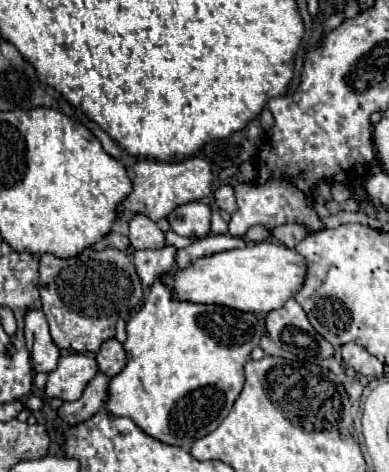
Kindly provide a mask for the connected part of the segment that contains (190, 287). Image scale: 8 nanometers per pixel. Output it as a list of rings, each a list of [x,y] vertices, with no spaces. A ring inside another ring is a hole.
[[[261,241],[243,249],[221,251],[193,261],[185,269],[161,275],[161,281],[171,289],[173,299],[189,303],[225,305],[237,311],[269,313],[291,299],[305,281],[305,259],[281,243]]]

